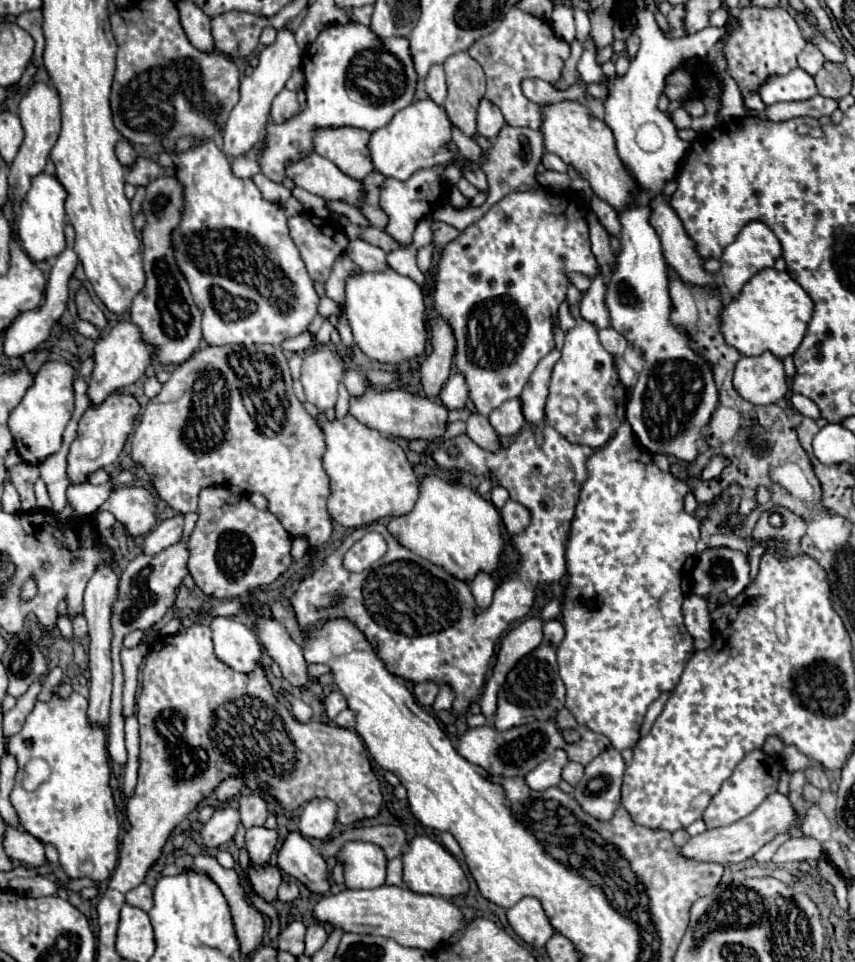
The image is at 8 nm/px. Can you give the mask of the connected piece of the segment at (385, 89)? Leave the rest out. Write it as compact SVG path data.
M332 24L326 26L318 38L304 50L302 54L302 70L306 74L306 110L298 112L290 120L282 124L270 122L264 132L264 146L258 154L260 170L266 178L274 182L286 180L286 164L294 164L298 156L306 156L306 152L314 152L314 132L318 128L362 128L368 132L376 132L384 128L394 118L394 112L406 108L412 102L414 90L418 84L418 76L414 72L414 64L408 52L408 38L378 38L372 34L368 26L362 24Z

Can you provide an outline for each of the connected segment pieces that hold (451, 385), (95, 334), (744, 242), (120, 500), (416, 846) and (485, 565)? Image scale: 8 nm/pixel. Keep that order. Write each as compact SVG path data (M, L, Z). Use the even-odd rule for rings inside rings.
M454 374L448 378L440 392L440 400L448 410L462 410L468 402L468 388L462 374Z
M76 320L72 326L74 326L80 334L84 334L86 338L90 338L90 340L98 340L98 338L102 336L102 332L100 332L92 322L88 322L88 320Z
M750 222L746 224L740 234L736 236L736 240L724 248L722 252L722 282L726 286L726 290L734 296L740 296L744 284L756 276L758 272L762 272L764 268L772 268L776 258L782 256L782 248L780 248L780 240L774 236L774 232L762 224L762 222Z
M124 486L110 492L110 500L98 508L108 510L126 528L130 538L142 538L156 524L156 502L150 490L142 486Z
M416 836L410 846L412 848L402 856L404 882L408 882L410 890L414 890L418 894L434 894L434 896L444 896L444 898L468 894L470 882L468 882L464 870L442 844L430 840L428 836Z
M428 476L420 484L420 498L414 510L406 516L392 518L388 530L400 538L400 542L418 556L446 568L454 578L462 582L474 580L480 572L494 574L500 570L500 556L504 550L502 518L496 506L476 494L472 488L444 482Z

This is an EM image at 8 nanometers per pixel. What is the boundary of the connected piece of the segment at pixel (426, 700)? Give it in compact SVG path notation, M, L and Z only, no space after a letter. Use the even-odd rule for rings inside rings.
M420 682L420 684L414 684L414 696L424 706L432 706L436 694L438 694L438 684L436 682Z

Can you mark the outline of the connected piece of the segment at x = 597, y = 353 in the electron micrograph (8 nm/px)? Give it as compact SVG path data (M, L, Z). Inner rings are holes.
M578 320L576 328L566 334L566 342L562 348L562 358L556 362L552 380L550 380L550 396L546 400L546 424L558 430L566 440L574 444L586 444L590 448L602 448L614 432L620 428L626 418L626 388L620 382L616 356L606 352L598 340L598 330L590 322Z

